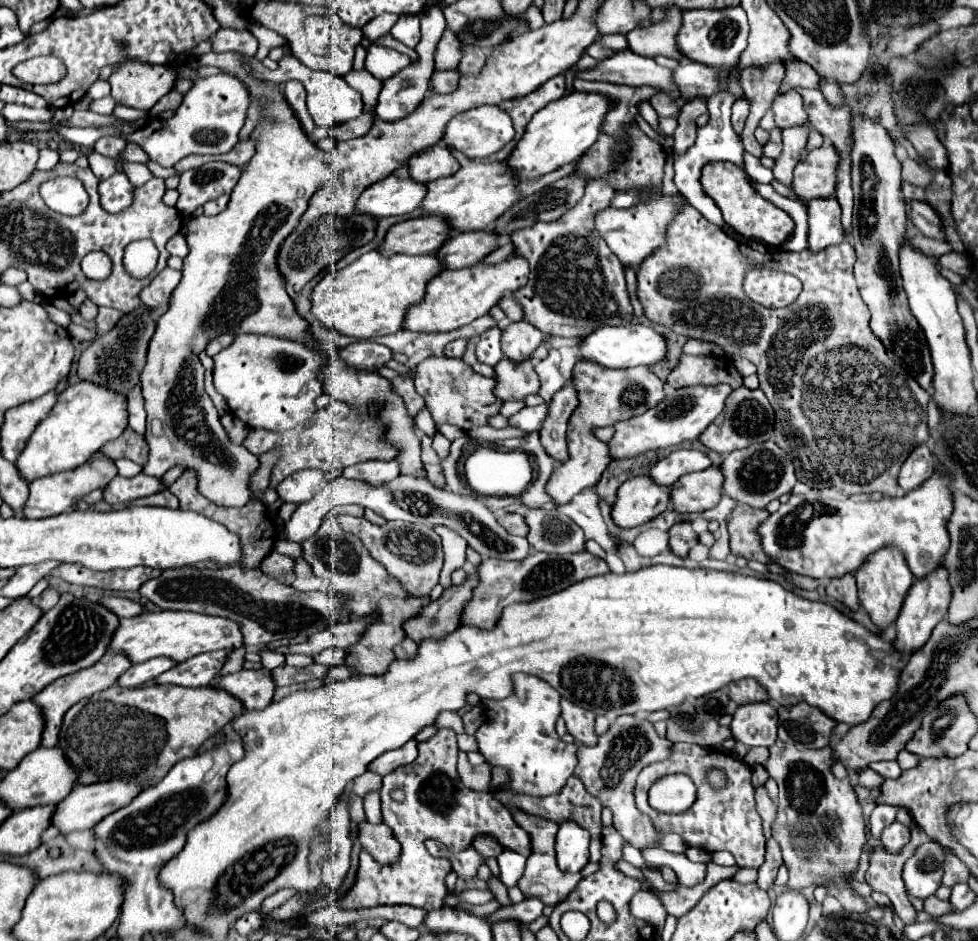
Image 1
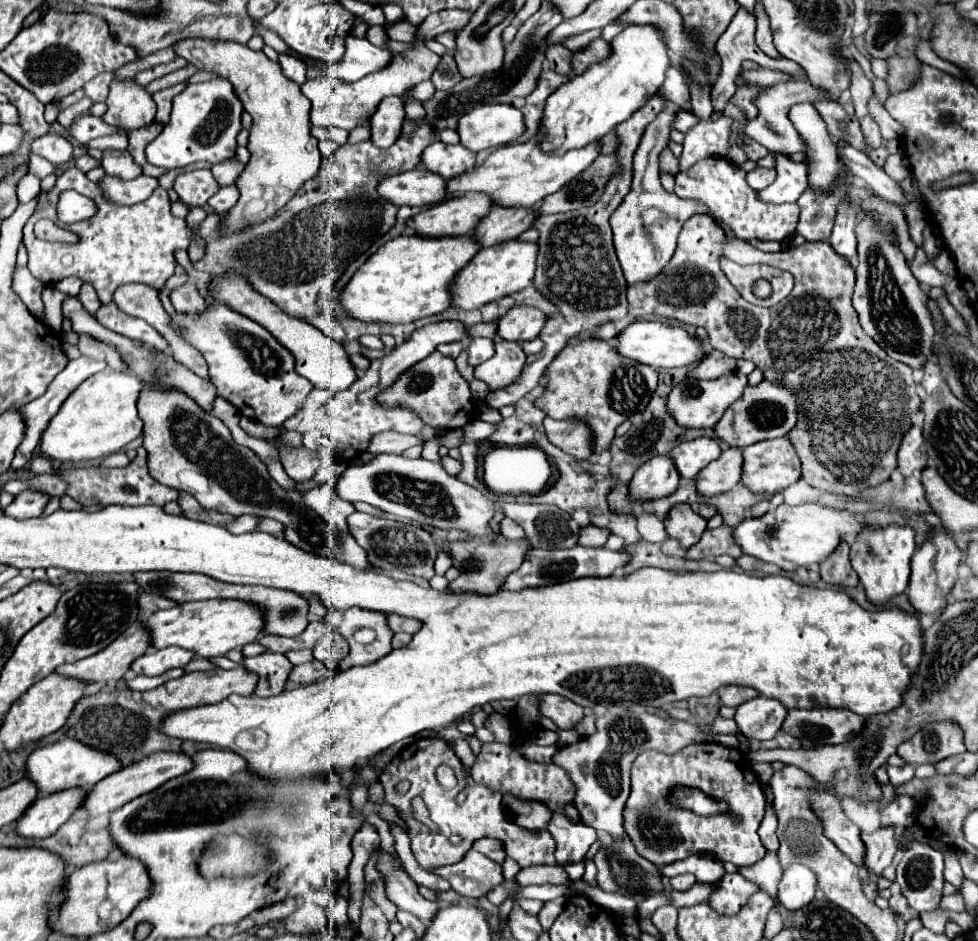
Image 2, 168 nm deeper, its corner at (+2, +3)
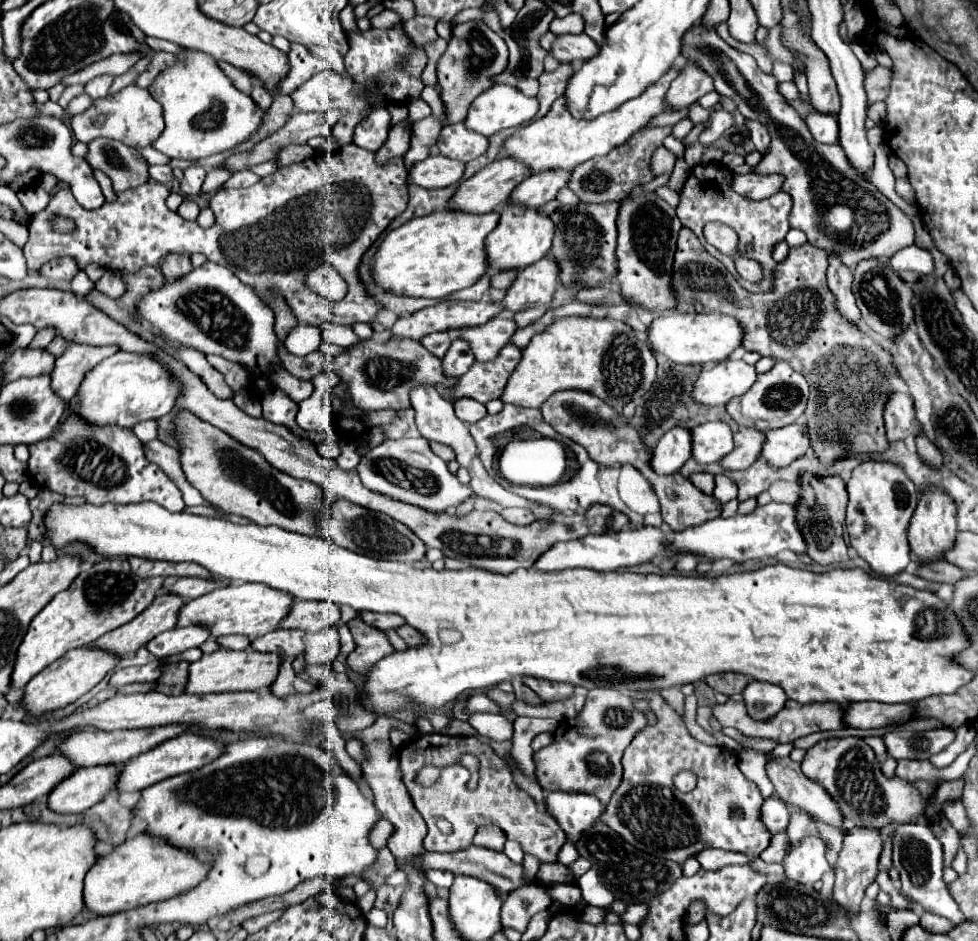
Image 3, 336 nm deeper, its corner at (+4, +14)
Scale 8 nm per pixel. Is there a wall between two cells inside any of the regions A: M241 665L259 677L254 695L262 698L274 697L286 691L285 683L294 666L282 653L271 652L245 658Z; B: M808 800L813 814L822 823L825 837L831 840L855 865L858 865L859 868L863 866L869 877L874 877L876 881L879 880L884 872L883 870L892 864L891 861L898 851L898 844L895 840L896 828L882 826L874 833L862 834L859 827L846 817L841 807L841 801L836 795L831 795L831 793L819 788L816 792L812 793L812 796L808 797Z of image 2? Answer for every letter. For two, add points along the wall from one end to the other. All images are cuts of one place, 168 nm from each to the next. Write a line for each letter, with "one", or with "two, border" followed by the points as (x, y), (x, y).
A: one
B: two, border (861, 833), (859, 836), (860, 841), (864, 846), (863, 866)

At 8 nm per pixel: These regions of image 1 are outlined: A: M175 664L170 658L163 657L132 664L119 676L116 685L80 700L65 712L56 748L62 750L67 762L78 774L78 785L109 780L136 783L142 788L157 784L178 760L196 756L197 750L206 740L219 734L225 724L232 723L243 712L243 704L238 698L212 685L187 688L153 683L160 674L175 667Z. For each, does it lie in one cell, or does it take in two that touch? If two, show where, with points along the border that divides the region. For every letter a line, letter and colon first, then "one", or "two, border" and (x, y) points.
A: two, border (153, 683), (134, 688), (116, 685)

